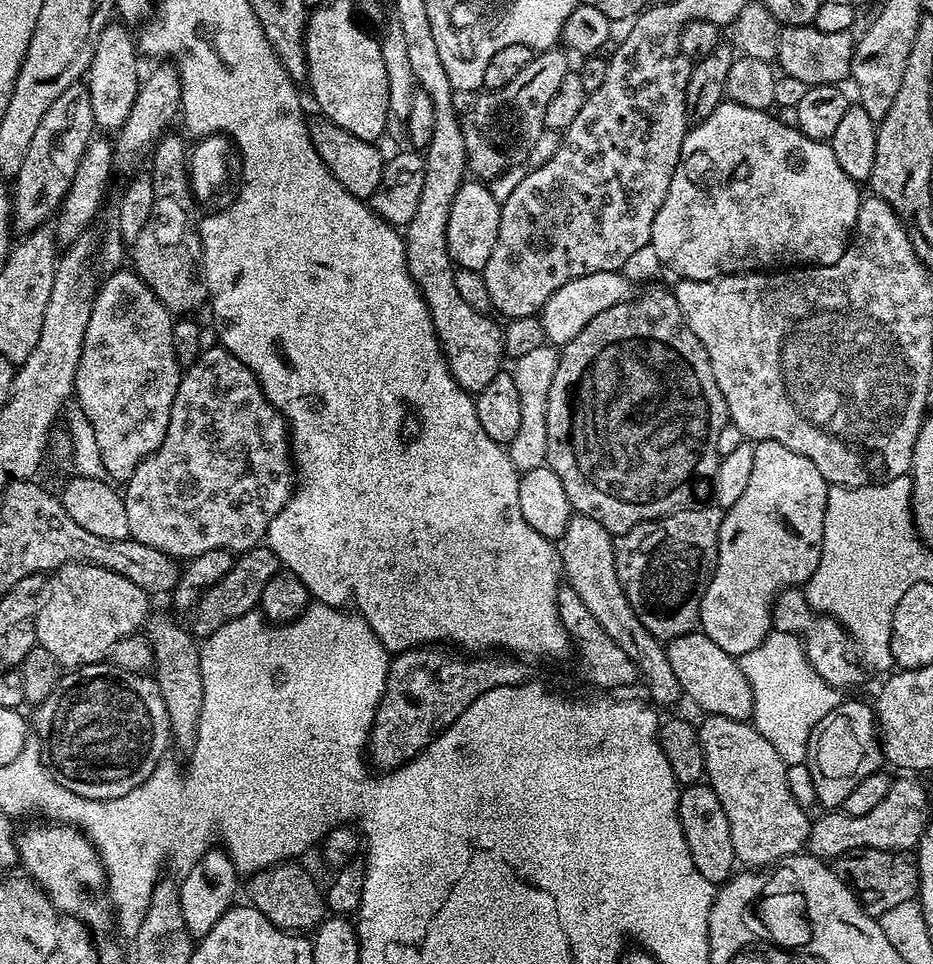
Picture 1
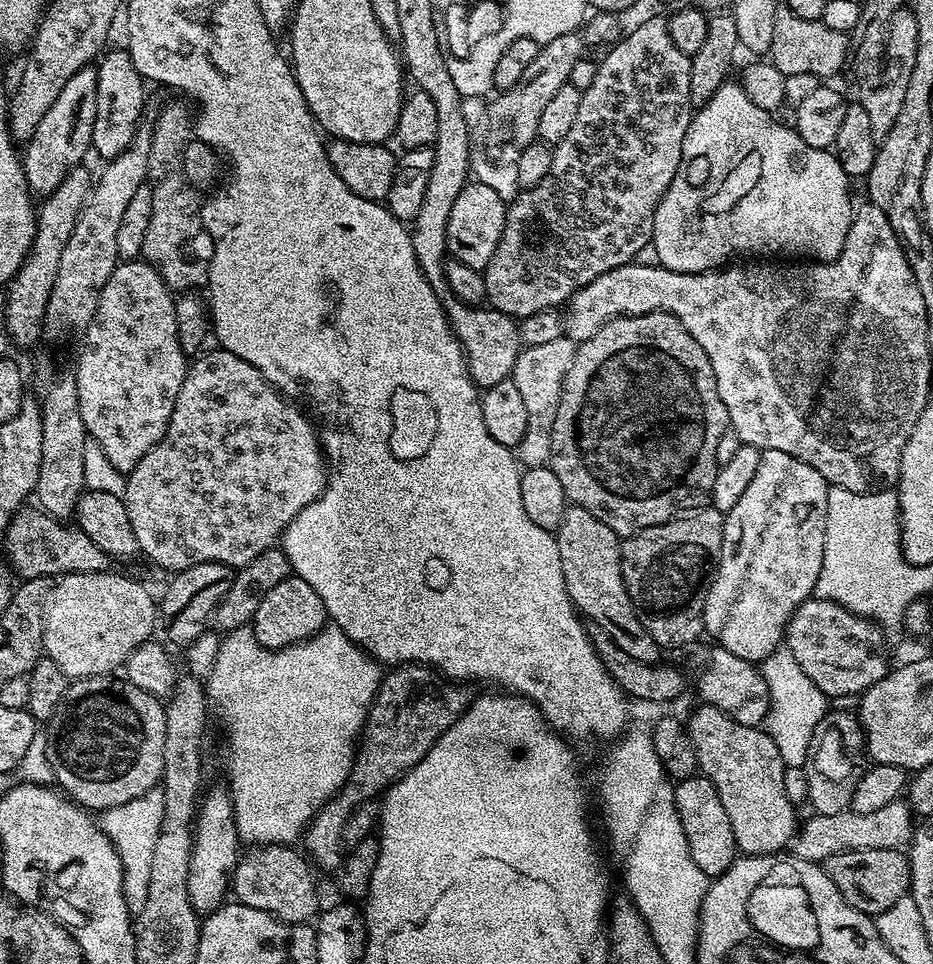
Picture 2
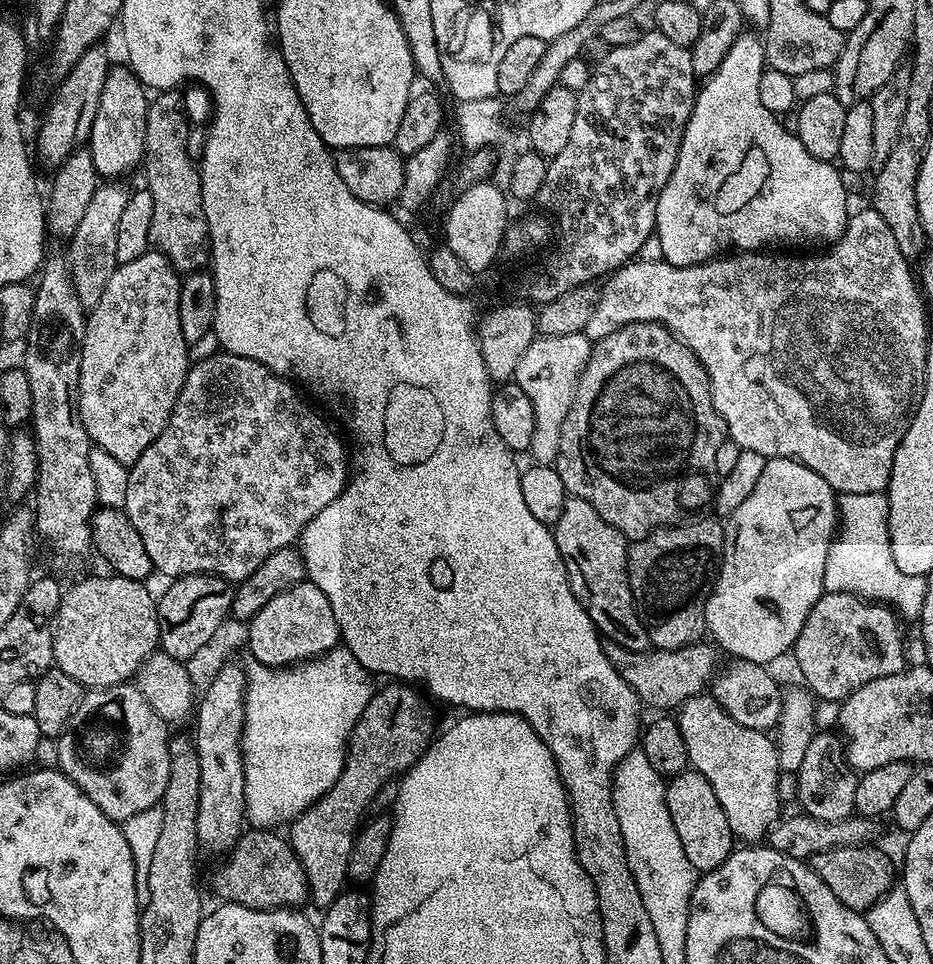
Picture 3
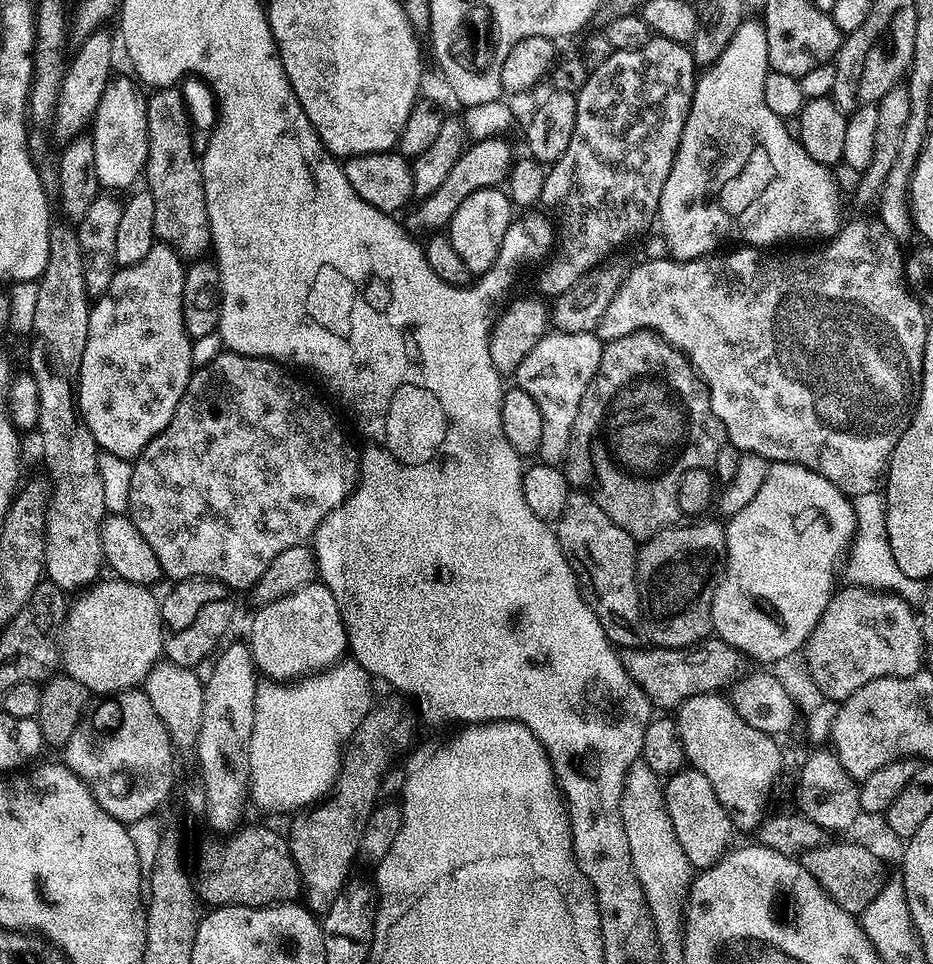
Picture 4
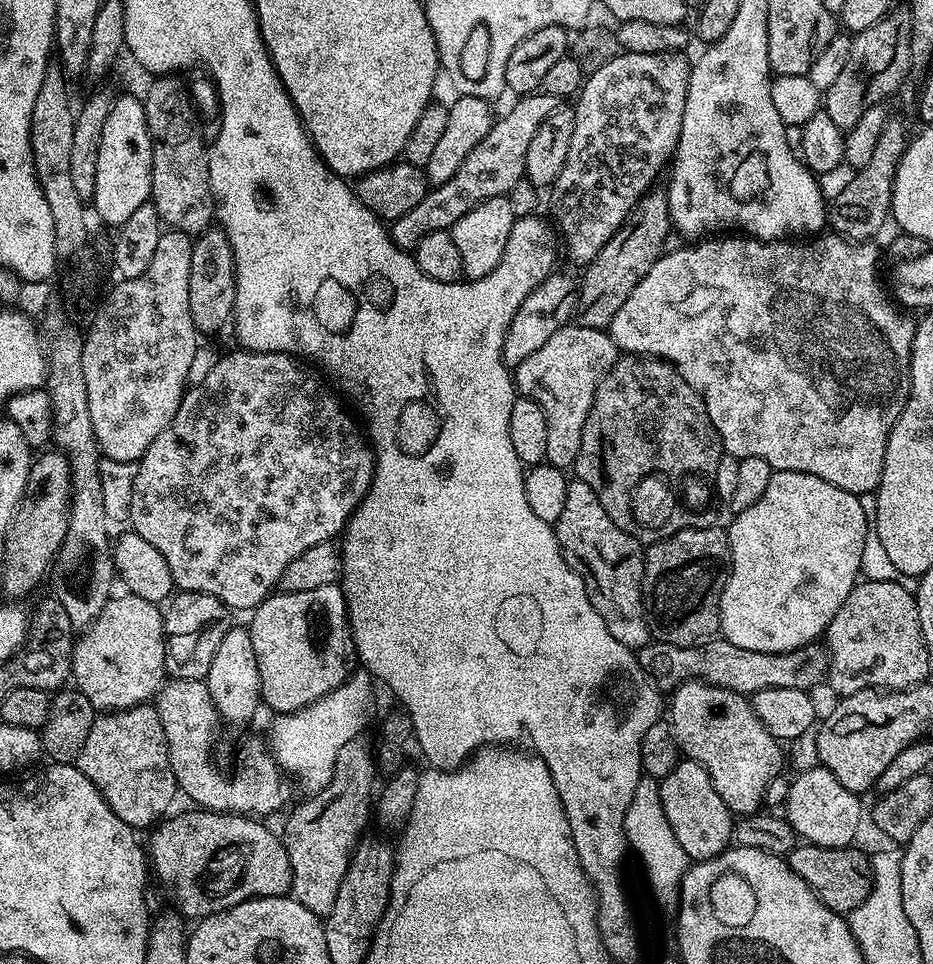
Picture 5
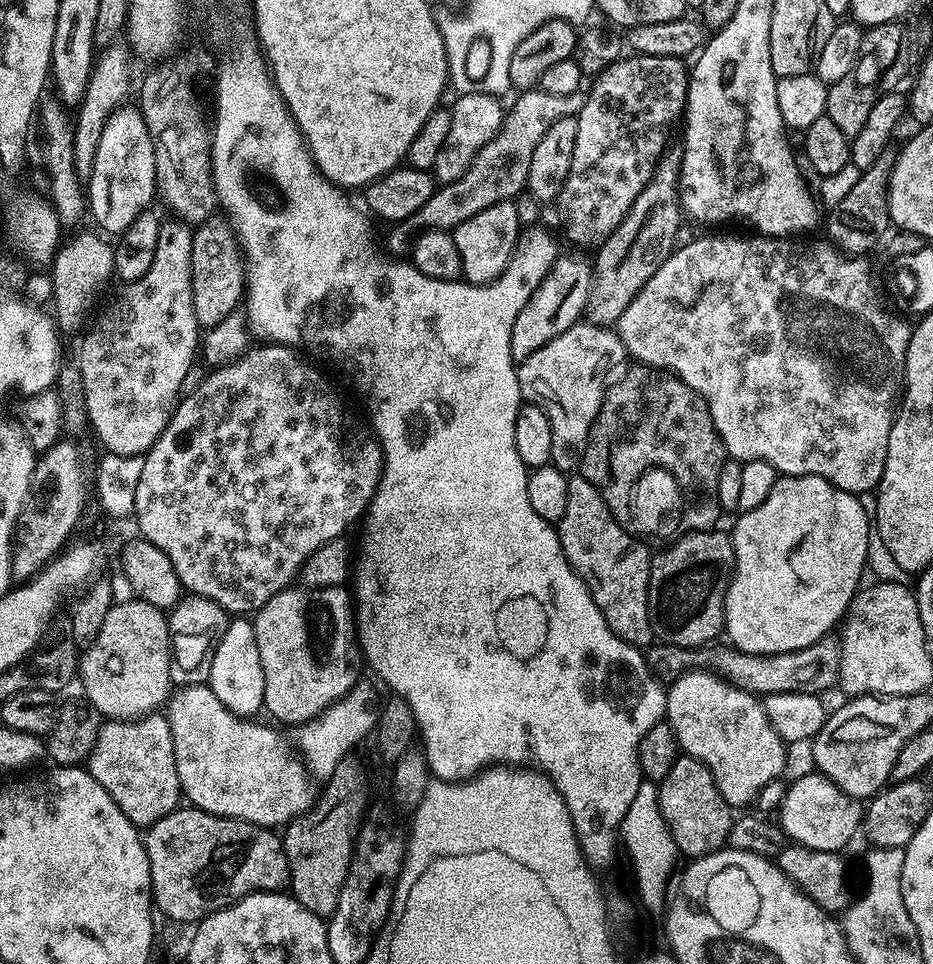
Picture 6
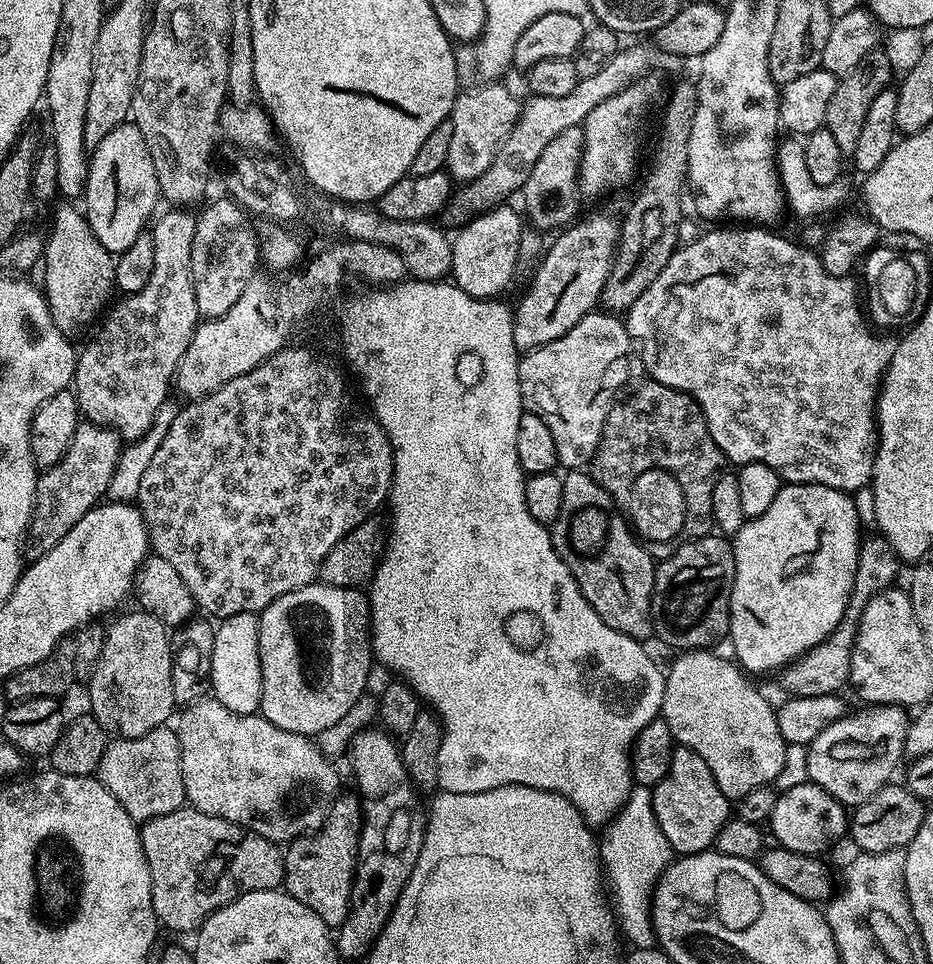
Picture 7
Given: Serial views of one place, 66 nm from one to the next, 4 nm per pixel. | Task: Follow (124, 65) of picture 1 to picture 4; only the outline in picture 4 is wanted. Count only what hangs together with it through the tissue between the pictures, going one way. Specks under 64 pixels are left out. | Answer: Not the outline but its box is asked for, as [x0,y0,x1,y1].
[90,78,148,190]

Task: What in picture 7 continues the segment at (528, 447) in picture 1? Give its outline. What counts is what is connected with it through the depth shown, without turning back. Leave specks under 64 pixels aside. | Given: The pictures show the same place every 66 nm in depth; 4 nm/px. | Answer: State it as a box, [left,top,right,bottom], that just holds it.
[520,310,634,470]

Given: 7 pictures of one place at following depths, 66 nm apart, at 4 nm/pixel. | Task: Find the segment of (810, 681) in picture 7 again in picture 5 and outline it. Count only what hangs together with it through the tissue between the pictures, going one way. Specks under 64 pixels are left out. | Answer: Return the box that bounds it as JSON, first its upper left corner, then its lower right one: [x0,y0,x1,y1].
[636,638,829,694]

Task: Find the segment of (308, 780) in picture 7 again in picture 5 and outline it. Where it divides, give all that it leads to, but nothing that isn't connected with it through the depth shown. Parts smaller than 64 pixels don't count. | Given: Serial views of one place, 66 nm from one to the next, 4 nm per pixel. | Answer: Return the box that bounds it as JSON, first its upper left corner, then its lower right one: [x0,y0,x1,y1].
[154,679,292,818]

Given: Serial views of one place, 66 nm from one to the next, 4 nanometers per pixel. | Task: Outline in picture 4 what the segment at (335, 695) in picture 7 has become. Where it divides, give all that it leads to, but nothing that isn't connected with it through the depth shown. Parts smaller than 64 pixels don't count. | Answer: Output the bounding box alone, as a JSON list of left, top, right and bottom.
[246,582,348,682]

